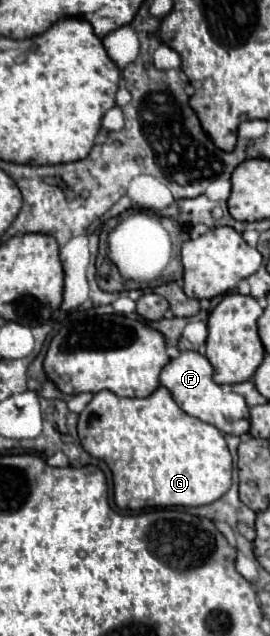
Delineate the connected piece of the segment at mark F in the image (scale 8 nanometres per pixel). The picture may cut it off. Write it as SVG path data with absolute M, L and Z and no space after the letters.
M181 351L179 357L171 359L161 375L159 383L171 391L175 397L175 403L187 413L193 415L205 423L215 425L221 433L231 433L231 435L243 435L249 431L249 411L247 403L239 393L233 393L217 383L213 383L213 367L205 359L205 355L197 351Z

